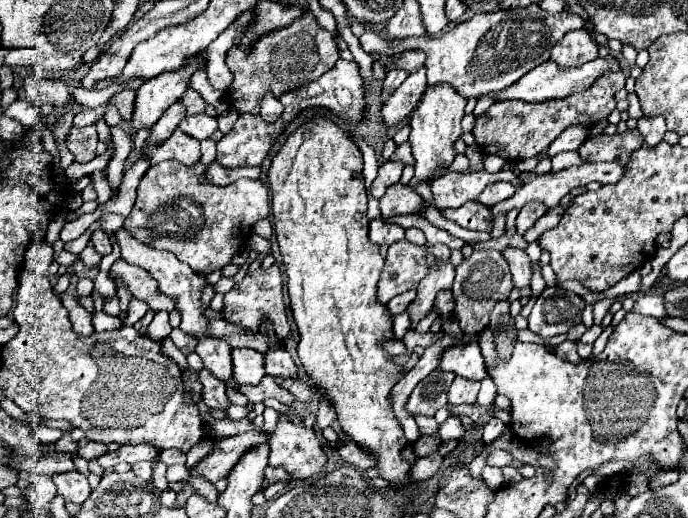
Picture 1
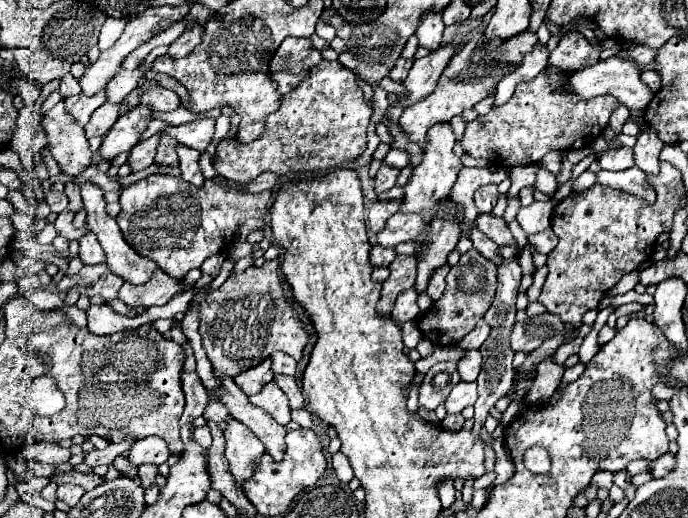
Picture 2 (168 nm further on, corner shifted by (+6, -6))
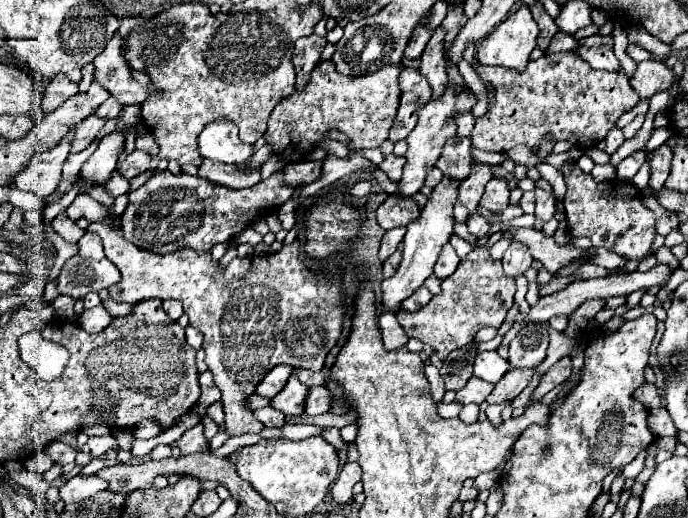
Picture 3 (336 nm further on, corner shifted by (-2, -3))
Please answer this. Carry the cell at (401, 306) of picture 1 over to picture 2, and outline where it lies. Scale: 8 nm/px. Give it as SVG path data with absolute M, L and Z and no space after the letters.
M408 288L398 296L396 306L392 310L392 320L396 324L404 324L404 322L414 320L418 314L420 314L420 310L418 310L418 304L416 304L416 290Z

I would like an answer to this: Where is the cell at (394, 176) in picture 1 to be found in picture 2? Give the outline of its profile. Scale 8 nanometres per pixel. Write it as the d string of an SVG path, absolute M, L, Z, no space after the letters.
M382 164L378 174L376 174L376 192L384 192L388 188L392 188L396 184L396 178L398 178L398 168L394 166L388 166L388 164Z

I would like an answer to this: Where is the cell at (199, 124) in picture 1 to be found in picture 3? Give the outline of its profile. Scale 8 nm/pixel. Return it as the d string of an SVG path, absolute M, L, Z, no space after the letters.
M216 119L216 121L210 121L202 133L198 135L198 151L202 157L208 157L208 159L214 159L214 161L222 161L222 163L242 163L246 161L250 155L252 155L252 145L246 145L240 141L238 137L238 129L236 125L230 121L230 119Z

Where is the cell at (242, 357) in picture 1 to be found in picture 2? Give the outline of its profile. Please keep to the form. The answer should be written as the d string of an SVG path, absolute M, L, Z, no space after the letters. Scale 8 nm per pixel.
M264 360L264 362L258 364L256 368L250 368L250 370L242 372L242 374L238 374L238 376L234 378L236 386L238 386L246 396L254 396L256 392L260 392L260 388L262 388L264 384L268 384L268 382L274 380L274 374L272 374L272 370L270 370L270 364L272 364L270 360Z

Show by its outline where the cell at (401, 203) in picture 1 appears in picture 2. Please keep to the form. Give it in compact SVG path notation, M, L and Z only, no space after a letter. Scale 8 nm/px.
M386 200L386 202L374 202L370 212L368 212L368 226L372 232L380 232L386 224L386 220L390 216L394 216L400 208L400 202L398 200Z

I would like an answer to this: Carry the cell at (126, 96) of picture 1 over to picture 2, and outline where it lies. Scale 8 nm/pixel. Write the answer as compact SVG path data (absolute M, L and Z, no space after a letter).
M110 102L102 104L92 114L90 122L84 126L84 134L88 138L92 138L92 136L104 136L114 126L114 122L118 120L118 108L120 108L118 104L110 104Z

